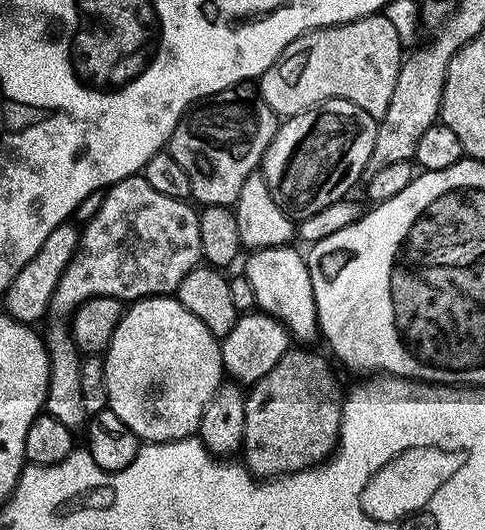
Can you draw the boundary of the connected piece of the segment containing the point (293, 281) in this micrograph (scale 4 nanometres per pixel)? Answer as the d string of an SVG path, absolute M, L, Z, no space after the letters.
M278 245L277 247L269 247L268 249L254 250L248 257L251 258L247 261L245 275L249 279L249 287L253 287L256 306L262 312L268 313L270 317L276 317L287 328L288 334L294 340L295 337L299 340L296 342L311 343L307 341L313 340L314 337L318 338L320 336L319 320L317 319L317 311L315 310L313 283L309 279L306 256L302 252L298 253L295 247L291 245Z

